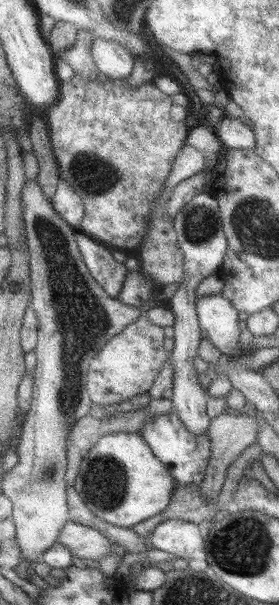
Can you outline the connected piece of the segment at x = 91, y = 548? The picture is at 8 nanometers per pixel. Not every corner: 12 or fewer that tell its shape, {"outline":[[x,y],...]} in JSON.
{"outline":[[69,520],[57,542],[97,562],[111,554],[98,530]]}

